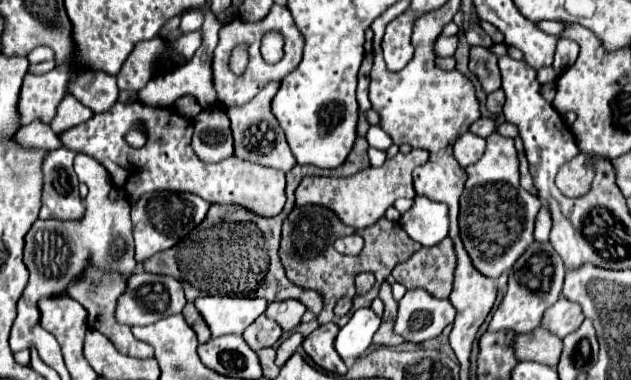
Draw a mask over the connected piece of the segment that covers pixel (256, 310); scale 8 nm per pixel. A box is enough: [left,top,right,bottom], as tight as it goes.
[193,296,267,336]

